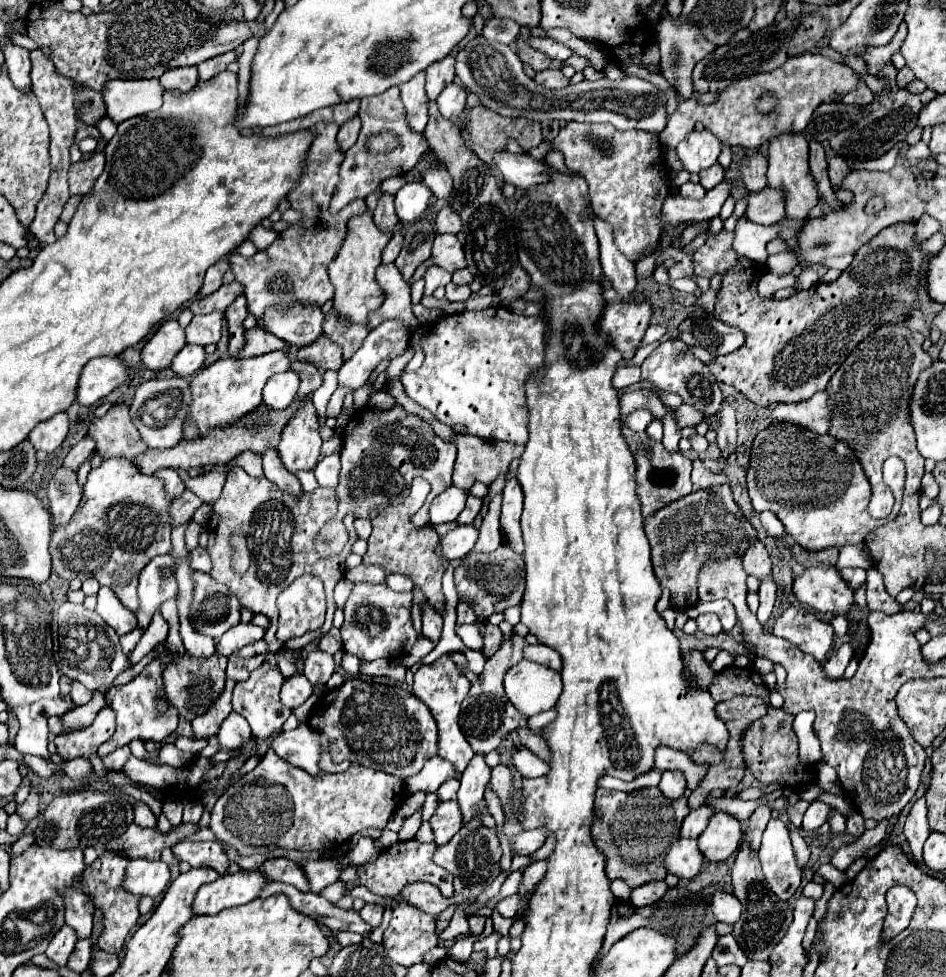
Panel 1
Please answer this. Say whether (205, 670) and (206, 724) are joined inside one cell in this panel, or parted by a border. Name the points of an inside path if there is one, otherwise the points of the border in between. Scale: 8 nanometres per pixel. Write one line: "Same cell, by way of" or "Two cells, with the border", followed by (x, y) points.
Two cells, with the border (191, 721), (195, 720), (196, 716), (201, 716), (214, 704), (218, 696), (223, 692), (227, 679)

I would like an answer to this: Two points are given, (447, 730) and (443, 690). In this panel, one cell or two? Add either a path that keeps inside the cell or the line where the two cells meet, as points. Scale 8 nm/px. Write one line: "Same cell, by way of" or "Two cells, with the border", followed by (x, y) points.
Same cell, by way of (449, 710)

